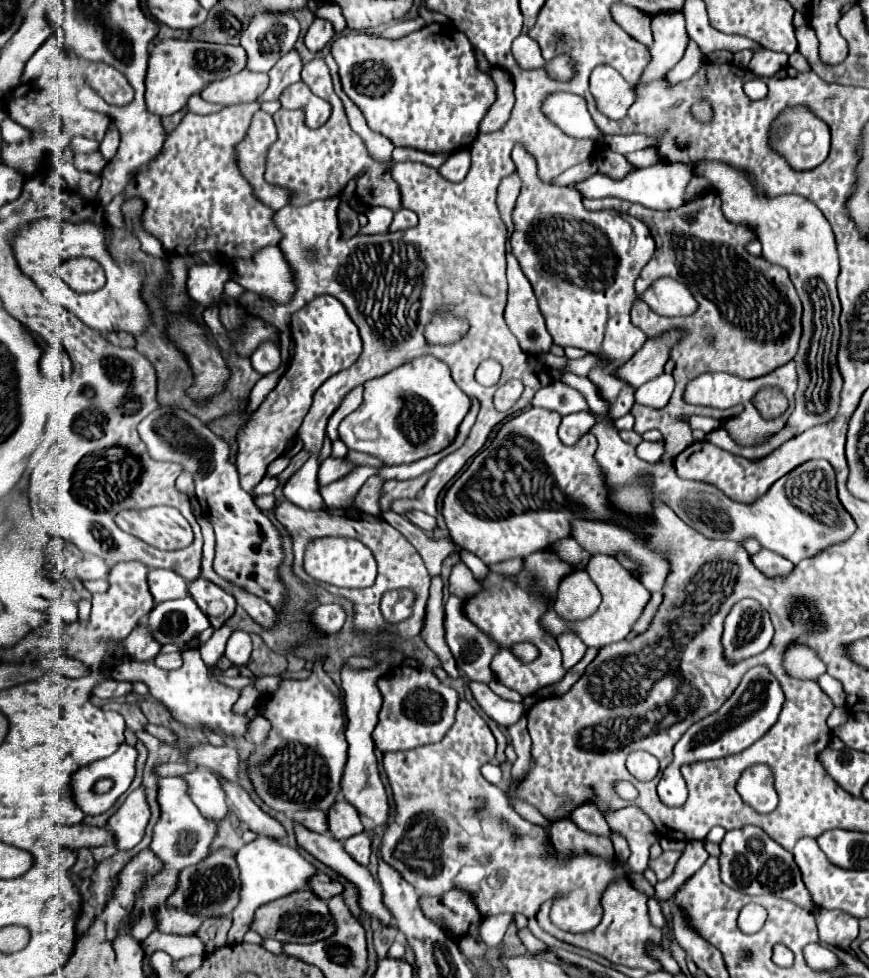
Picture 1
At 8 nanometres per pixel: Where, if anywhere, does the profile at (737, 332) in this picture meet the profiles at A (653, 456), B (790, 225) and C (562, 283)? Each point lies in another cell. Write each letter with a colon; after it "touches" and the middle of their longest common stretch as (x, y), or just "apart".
A: touches (664, 451)
B: touches (734, 221)
C: touches (642, 268)

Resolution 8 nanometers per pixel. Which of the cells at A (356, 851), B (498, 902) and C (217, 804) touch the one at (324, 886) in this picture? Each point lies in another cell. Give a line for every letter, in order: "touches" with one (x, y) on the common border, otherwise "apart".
A: apart
B: apart
C: apart

